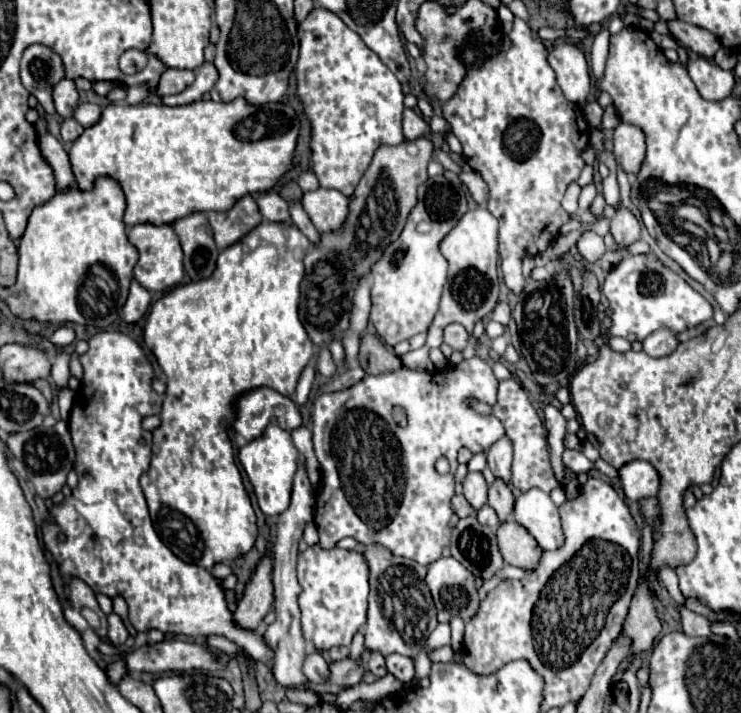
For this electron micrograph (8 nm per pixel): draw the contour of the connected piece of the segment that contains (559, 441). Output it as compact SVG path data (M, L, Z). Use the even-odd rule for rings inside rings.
M551 404L545 406L545 428L549 432L547 440L549 440L549 448L551 448L553 470L555 470L557 478L563 482L565 480L565 466L561 462L561 454L565 450L563 438L567 434L567 428L565 428L565 418L557 406L551 406Z

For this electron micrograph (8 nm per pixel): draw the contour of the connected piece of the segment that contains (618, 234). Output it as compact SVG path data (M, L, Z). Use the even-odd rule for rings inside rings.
M619 208L611 220L611 234L619 246L629 246L639 238L639 222L631 210Z

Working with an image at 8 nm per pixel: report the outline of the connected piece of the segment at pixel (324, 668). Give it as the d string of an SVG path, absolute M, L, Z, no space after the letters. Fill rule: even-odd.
M317 650L307 656L303 670L305 670L305 676L309 678L309 682L315 682L315 684L323 684L329 678L329 664Z

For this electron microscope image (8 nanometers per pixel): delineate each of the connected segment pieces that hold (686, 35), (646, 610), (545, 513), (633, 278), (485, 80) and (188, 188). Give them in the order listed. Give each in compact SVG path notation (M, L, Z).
M681 20L667 22L667 26L669 26L671 34L675 36L675 40L679 40L679 44L683 44L691 52L699 54L701 58L711 60L721 46L719 38L715 38L711 32L707 32L699 26L693 26L693 24L687 24L687 22L681 22Z
M647 578L639 584L631 600L627 620L623 624L623 632L633 640L631 644L633 654L641 650L649 650L653 646L655 636L661 632L661 622L653 608L653 600L651 600L651 592L647 584L649 584Z
M531 488L515 500L515 520L525 526L543 550L557 550L565 542L565 534L559 522L557 506L549 494L539 488Z
M653 252L639 256L625 256L607 276L601 286L609 306L613 308L611 336L621 336L629 342L643 342L651 332L667 328L679 334L713 318L713 306L693 290L679 274L659 262Z
M515 18L507 36L511 40L509 50L485 60L483 66L465 74L455 96L445 102L443 118L449 122L451 132L463 146L463 158L475 172L481 174L489 188L487 210L499 220L499 258L503 280L511 292L521 294L525 286L521 260L543 252L557 238L559 228L571 220L571 216L563 210L561 200L567 184L575 182L585 166L581 152L589 146L589 130L579 106L563 98L563 92L555 82L555 72L547 62L549 50L531 32L529 24Z
M245 98L233 102L199 100L187 106L155 106L155 104L109 104L101 120L85 128L71 144L69 158L77 186L89 190L97 176L119 180L127 196L125 224L173 224L193 212L225 212L247 194L271 190L283 174L293 168L293 154L299 138L299 118L287 102L249 104Z

